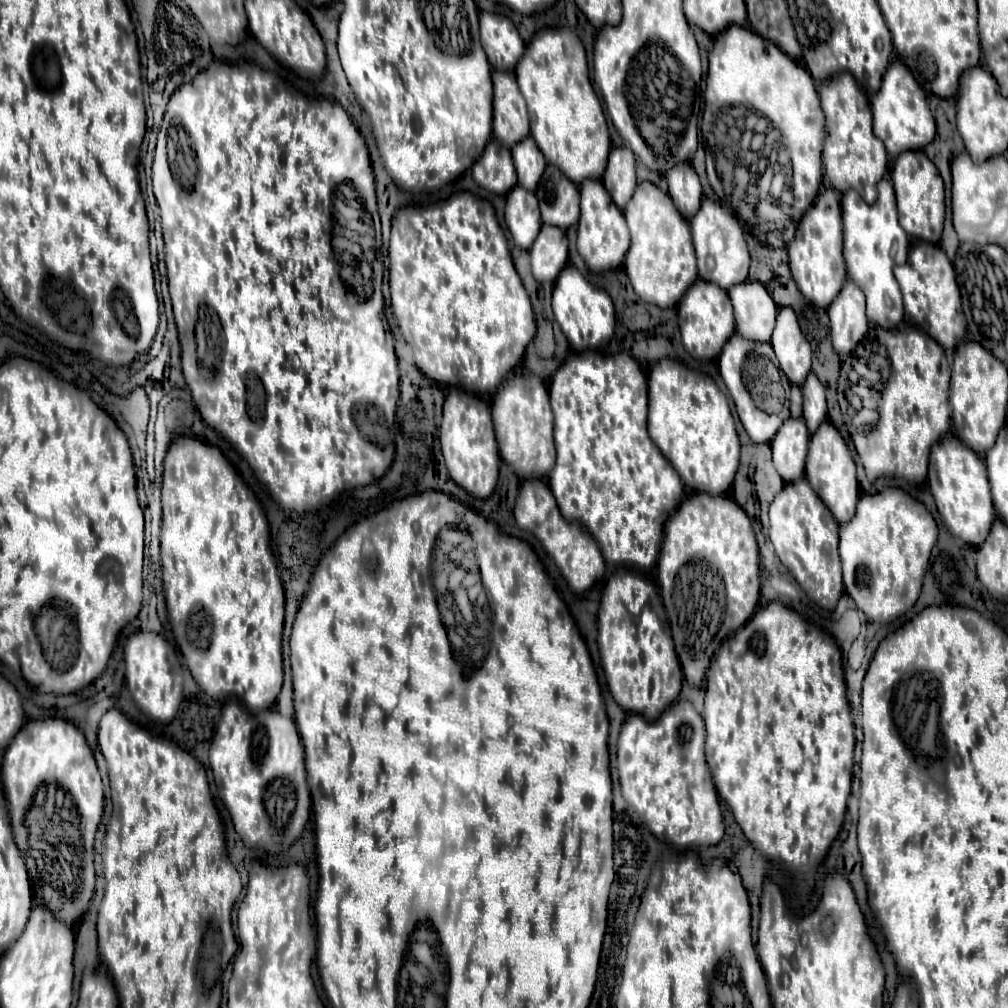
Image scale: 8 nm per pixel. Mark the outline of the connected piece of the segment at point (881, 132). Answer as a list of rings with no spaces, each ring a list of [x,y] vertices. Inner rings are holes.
[[[894,60],[888,66],[888,72],[884,72],[884,80],[880,84],[880,92],[872,94],[870,104],[874,114],[874,132],[884,142],[888,156],[896,158],[900,152],[906,150],[922,150],[934,140],[936,124],[928,108],[926,94],[912,72],[900,60]]]

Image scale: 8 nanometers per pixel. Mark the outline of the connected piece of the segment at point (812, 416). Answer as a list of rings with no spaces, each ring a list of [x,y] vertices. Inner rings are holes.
[[[810,372],[806,382],[802,384],[802,394],[804,394],[804,420],[808,430],[814,432],[826,420],[824,386],[814,372]]]

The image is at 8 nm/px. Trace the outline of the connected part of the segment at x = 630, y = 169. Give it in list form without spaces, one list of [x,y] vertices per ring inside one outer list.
[[[614,146],[604,172],[604,186],[614,204],[624,210],[636,188],[636,160],[634,152],[626,146]]]

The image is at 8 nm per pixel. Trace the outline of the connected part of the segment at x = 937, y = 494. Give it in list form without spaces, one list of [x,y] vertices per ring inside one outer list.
[[[948,434],[938,444],[932,446],[928,482],[938,512],[950,534],[970,544],[982,544],[996,518],[992,508],[992,494],[988,488],[988,468],[984,468],[984,460],[976,456],[972,448],[960,444],[956,436]]]

